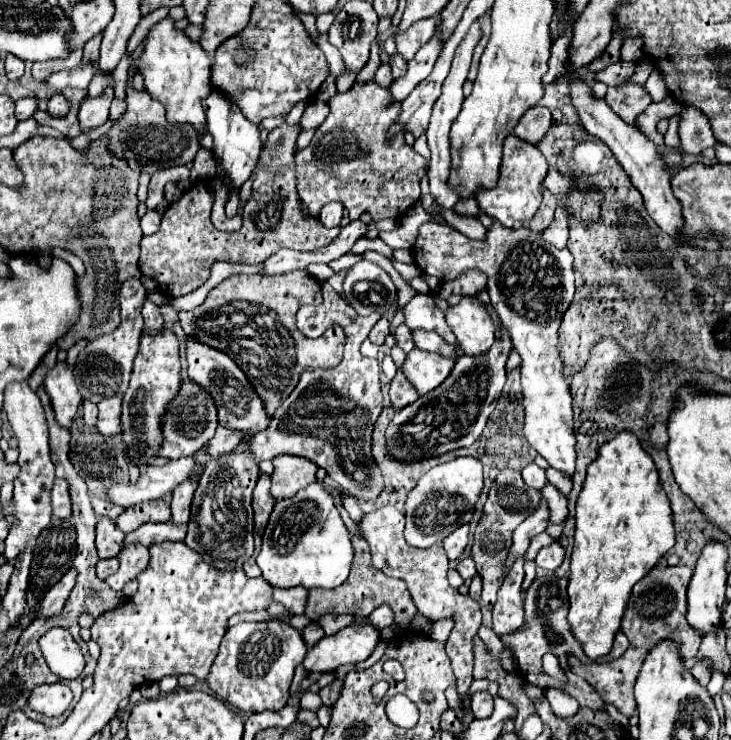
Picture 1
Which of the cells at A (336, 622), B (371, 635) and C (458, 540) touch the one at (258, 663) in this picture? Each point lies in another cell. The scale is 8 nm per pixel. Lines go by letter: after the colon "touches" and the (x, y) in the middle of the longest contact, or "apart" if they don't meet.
A: apart
B: touches (304, 656)
C: apart

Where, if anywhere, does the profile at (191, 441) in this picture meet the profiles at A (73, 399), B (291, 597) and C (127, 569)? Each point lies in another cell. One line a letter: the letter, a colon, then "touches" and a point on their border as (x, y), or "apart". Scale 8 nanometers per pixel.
A: apart
B: apart
C: apart

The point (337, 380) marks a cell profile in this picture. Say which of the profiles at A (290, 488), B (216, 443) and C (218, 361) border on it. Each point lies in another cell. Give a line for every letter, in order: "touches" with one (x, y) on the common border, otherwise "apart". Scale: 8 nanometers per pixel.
A: touches (298, 455)
B: touches (227, 451)
C: touches (264, 428)

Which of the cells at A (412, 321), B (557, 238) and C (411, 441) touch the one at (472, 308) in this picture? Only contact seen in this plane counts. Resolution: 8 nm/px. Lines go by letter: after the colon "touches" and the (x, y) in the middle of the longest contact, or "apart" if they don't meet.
A: touches (451, 328)
B: apart
C: touches (478, 354)

